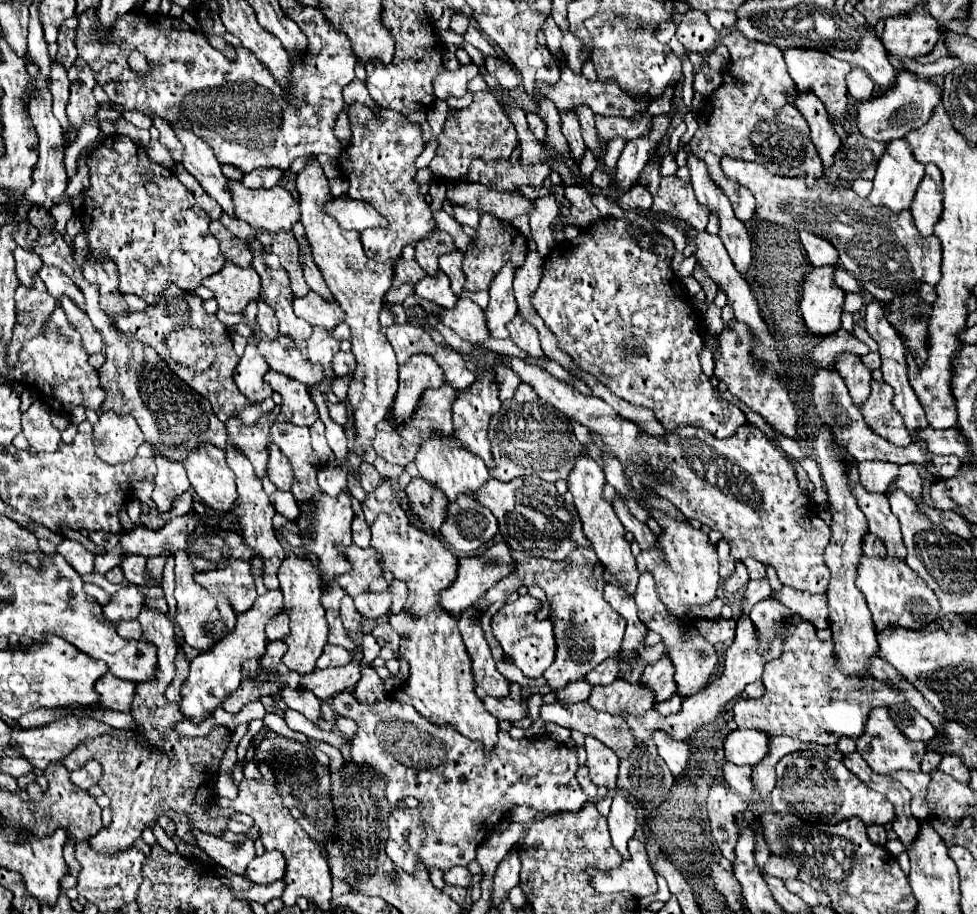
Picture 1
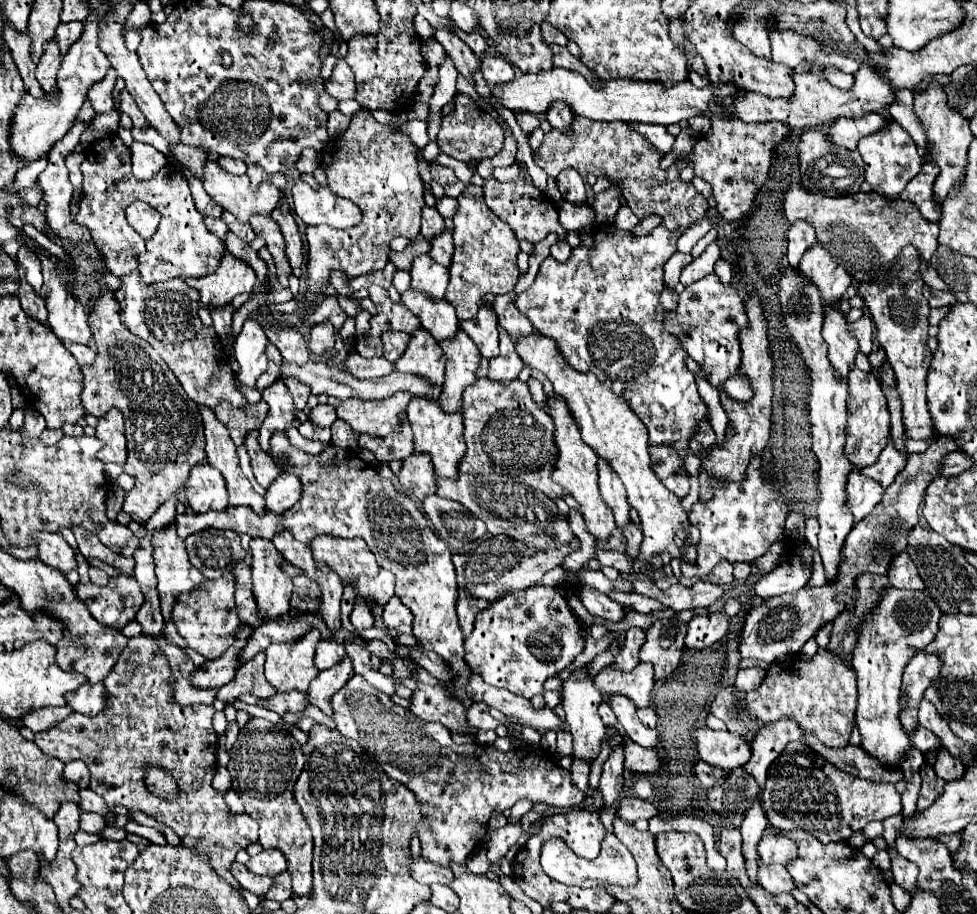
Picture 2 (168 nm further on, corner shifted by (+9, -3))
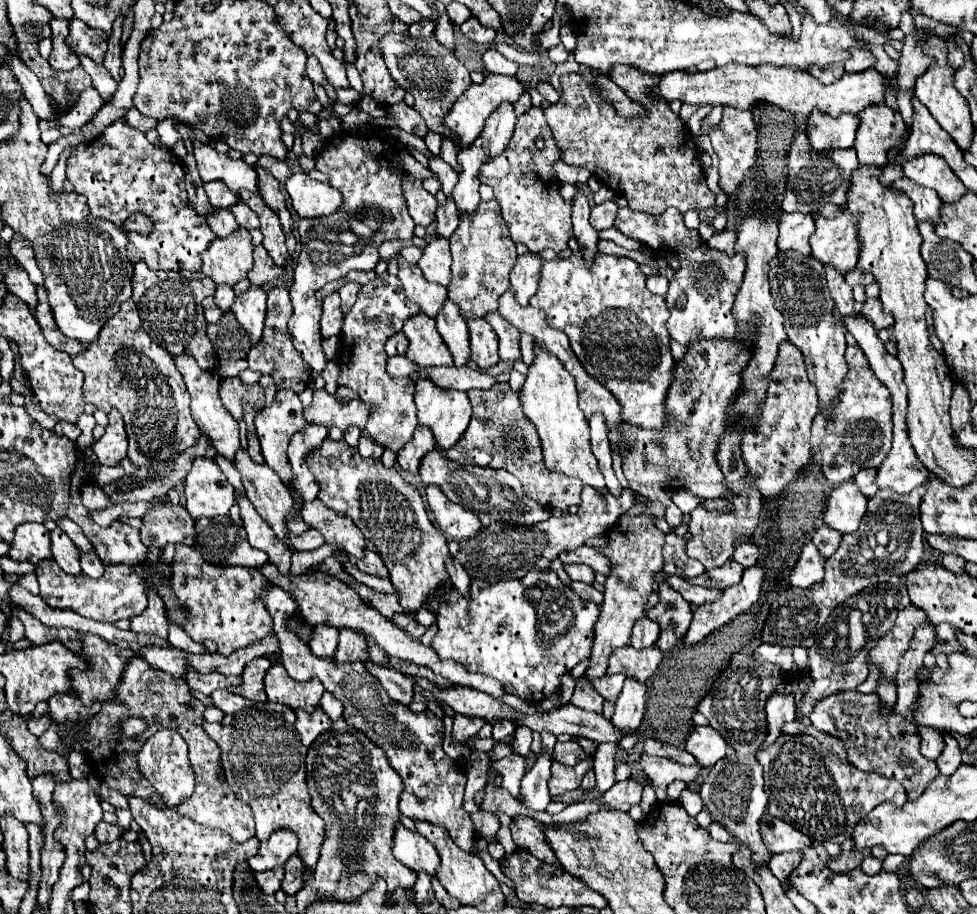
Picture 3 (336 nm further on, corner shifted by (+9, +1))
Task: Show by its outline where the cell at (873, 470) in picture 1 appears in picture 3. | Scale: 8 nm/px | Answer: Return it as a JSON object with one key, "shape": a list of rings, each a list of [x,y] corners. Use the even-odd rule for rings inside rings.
{"shape":[[[855,482],[839,484],[829,500],[823,514],[823,522],[841,534],[851,534],[857,530],[863,514],[867,512],[867,498],[859,492]]]}

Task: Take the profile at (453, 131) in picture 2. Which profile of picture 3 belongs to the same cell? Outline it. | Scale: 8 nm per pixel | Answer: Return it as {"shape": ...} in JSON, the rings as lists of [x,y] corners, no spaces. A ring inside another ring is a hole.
{"shape":[[[385,34],[379,40],[379,48],[391,72],[391,78],[405,92],[413,94],[415,98],[413,108],[423,116],[427,128],[447,136],[449,132],[443,128],[443,118],[451,110],[451,104],[455,104],[455,100],[471,86],[467,68],[435,36],[413,38],[413,36],[403,36],[403,34]]]}

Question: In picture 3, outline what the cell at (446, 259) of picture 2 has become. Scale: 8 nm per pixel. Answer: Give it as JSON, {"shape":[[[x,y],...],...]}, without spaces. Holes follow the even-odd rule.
{"shape":[[[447,198],[447,202],[437,208],[435,216],[437,216],[437,234],[449,238],[449,236],[455,232],[455,228],[459,226],[457,208],[455,208],[453,198]]]}

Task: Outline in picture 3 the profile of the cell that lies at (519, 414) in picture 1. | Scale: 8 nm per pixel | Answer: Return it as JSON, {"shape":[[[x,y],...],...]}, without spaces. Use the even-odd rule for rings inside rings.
{"shape":[[[497,382],[491,390],[471,390],[467,392],[471,406],[473,406],[473,416],[471,424],[467,426],[467,432],[463,432],[463,440],[455,444],[455,448],[449,448],[447,452],[441,452],[445,458],[459,462],[459,464],[475,464],[475,466],[487,466],[487,468],[505,468],[513,476],[517,476],[523,484],[523,490],[527,496],[533,496],[543,508],[569,508],[569,506],[579,506],[581,504],[581,488],[583,484],[575,478],[563,476],[559,472],[551,472],[543,464],[543,452],[541,448],[529,448],[529,446],[519,446],[519,434],[537,434],[535,426],[525,418],[521,410],[521,400],[519,394],[509,388],[509,384]]]}

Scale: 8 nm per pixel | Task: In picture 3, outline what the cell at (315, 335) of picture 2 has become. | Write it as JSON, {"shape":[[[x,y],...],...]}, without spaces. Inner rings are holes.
{"shape":[[[333,292],[323,298],[323,316],[321,316],[321,336],[337,336],[341,334],[343,326],[343,312],[341,312],[341,300],[339,294]]]}

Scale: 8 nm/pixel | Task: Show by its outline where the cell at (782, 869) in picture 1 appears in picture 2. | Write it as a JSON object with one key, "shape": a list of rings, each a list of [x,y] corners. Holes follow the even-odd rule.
{"shape":[[[767,828],[767,832],[763,834],[763,838],[761,838],[761,842],[759,842],[759,858],[761,858],[761,862],[763,862],[763,864],[783,864],[783,866],[787,866],[789,862],[795,860],[795,856],[797,856],[797,846],[795,846],[795,842],[789,840],[787,836],[775,836],[775,834],[769,832],[769,828]]]}

